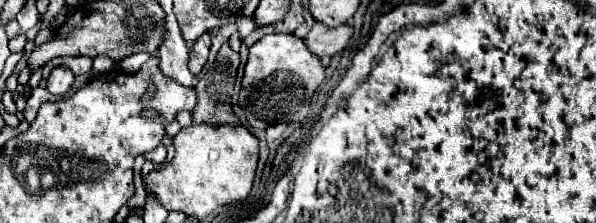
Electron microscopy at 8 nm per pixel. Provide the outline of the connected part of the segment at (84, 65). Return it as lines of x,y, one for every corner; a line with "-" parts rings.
80,55
76,57
71,56
62,56
49,61
42,70
42,77
49,77
50,71
53,67
59,65
66,65
66,67
70,67
76,75
80,75
80,73
88,73
88,71
92,71
92,57

